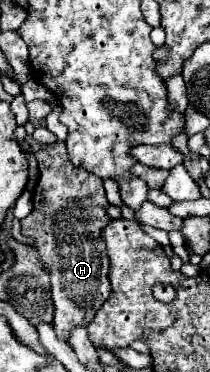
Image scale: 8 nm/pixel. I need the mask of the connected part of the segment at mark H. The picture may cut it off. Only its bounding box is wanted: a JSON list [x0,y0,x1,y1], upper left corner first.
[22,135,110,341]

